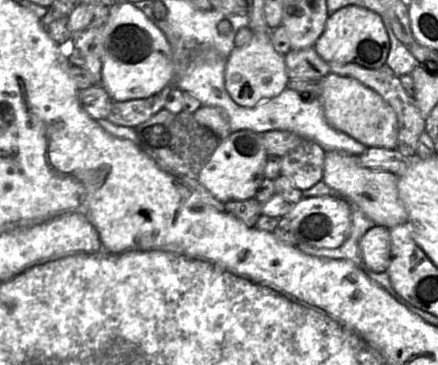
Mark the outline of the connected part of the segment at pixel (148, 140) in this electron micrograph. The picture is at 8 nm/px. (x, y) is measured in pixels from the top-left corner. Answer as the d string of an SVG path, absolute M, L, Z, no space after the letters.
M165 108L134 129L140 140L139 147L175 177L198 177L221 141L210 129L199 124L192 114L185 111L172 113Z

